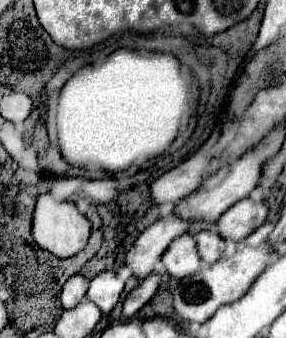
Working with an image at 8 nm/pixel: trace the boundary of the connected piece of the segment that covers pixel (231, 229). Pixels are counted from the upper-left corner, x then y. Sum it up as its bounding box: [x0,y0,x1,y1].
[216,199,268,241]

